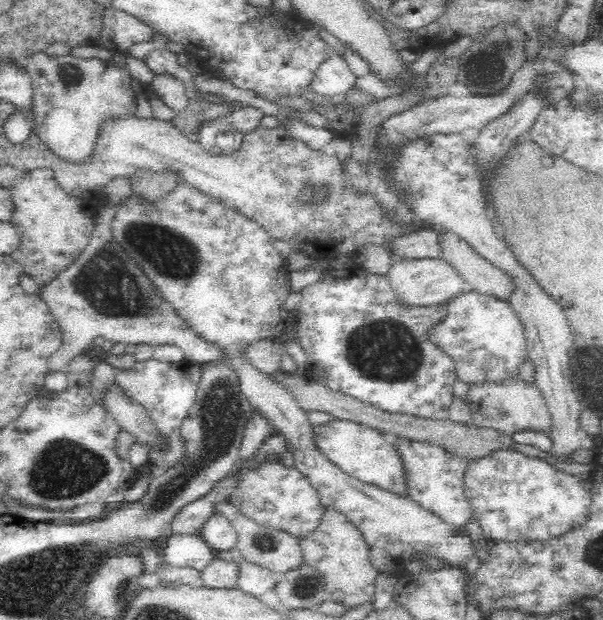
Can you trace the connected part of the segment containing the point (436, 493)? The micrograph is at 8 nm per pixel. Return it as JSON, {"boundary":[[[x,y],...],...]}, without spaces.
{"boundary":[[[394,439],[394,444],[399,445],[399,448],[401,449],[401,454],[403,456],[403,459],[405,460],[405,471],[407,471],[408,476],[409,476],[409,493],[411,493],[411,499],[414,502],[417,502],[418,505],[421,505],[421,508],[424,508],[425,510],[429,511],[429,513],[433,513],[433,515],[437,515],[437,518],[441,520],[441,523],[445,526],[448,526],[448,528],[453,529],[453,534],[454,536],[464,536],[464,538],[468,538],[468,540],[471,541],[471,538],[469,537],[468,531],[466,530],[467,524],[471,522],[472,519],[472,509],[471,506],[469,505],[468,499],[464,497],[464,473],[465,470],[468,468],[468,461],[464,460],[463,458],[456,458],[456,456],[451,456],[445,449],[435,446],[431,443],[428,442],[415,442],[415,441],[405,441],[405,440],[399,440],[399,439]]]}

